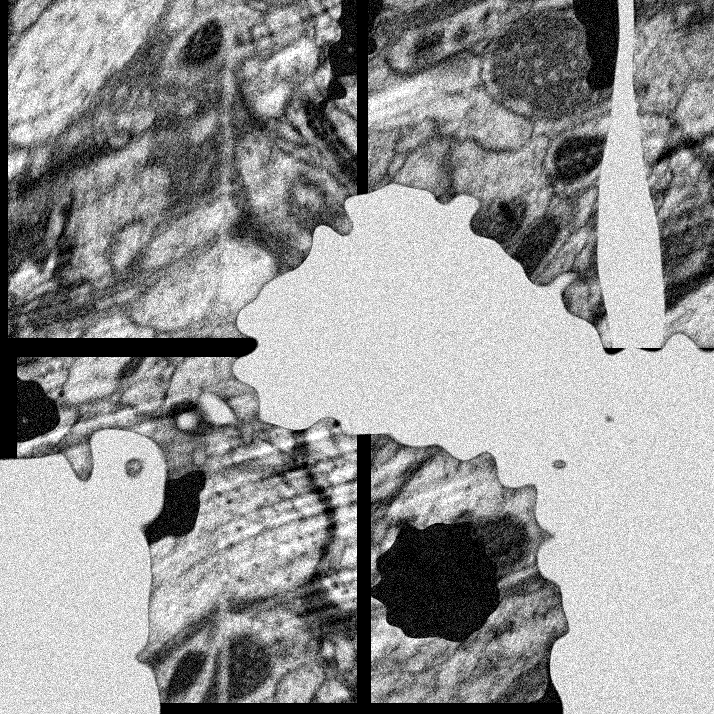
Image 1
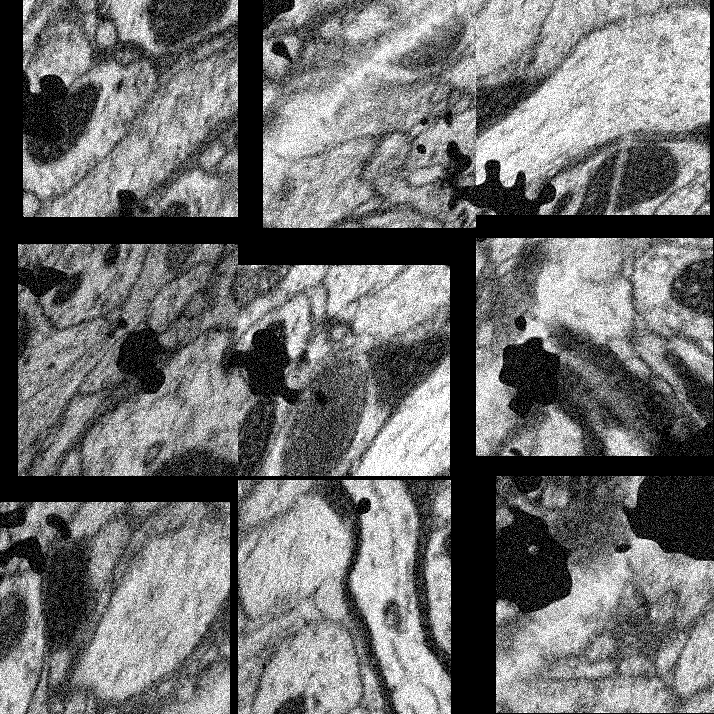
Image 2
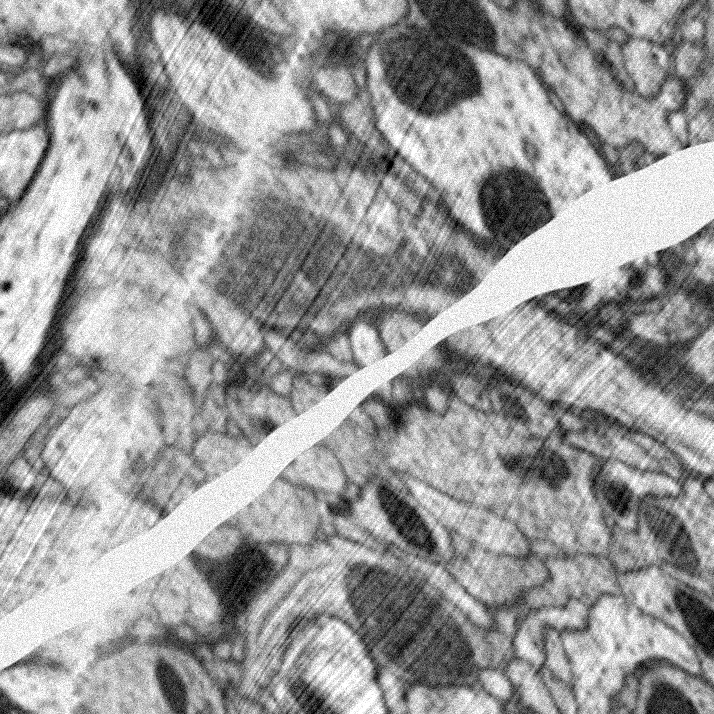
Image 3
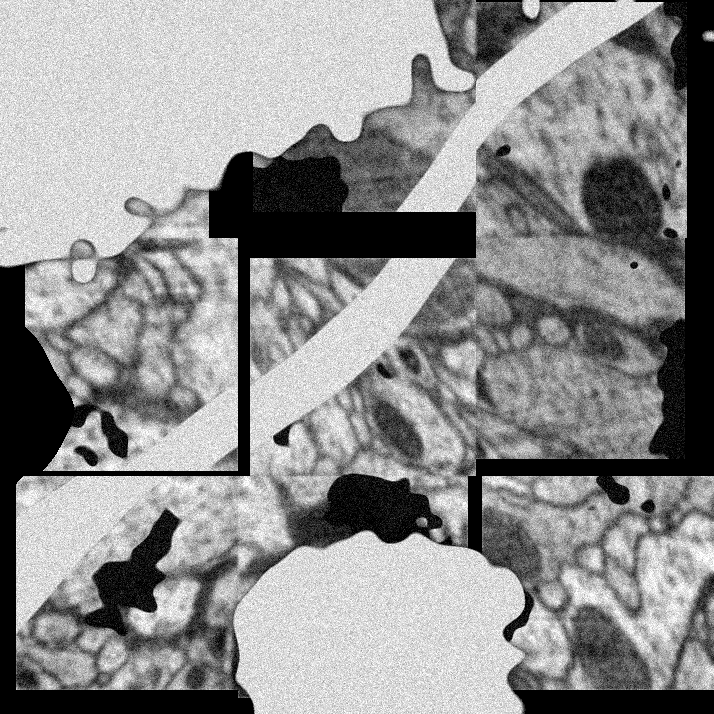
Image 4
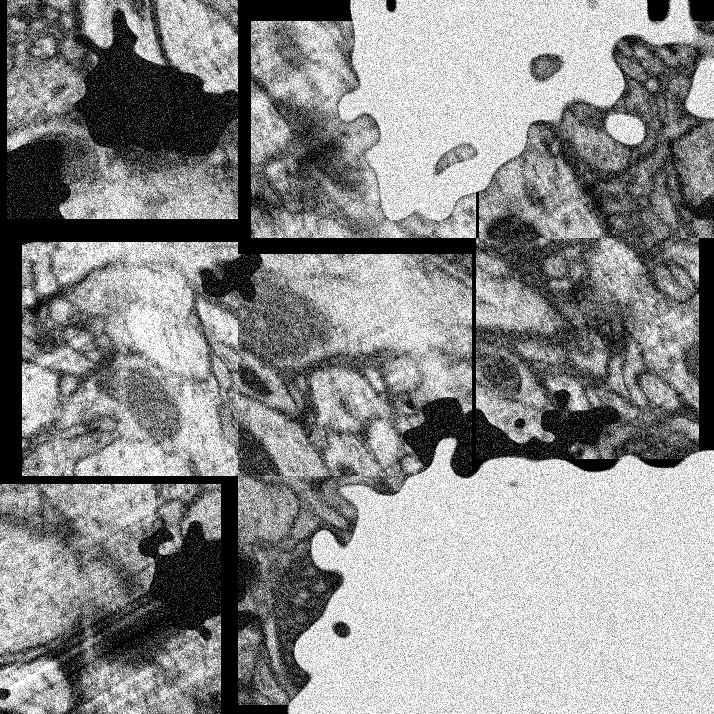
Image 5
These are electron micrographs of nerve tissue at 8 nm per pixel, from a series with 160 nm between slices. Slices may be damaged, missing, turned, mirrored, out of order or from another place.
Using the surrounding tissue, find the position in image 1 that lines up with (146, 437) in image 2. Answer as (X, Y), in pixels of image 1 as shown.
(458, 497)

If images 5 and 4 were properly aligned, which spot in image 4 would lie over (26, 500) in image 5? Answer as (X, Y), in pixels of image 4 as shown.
(177, 407)

